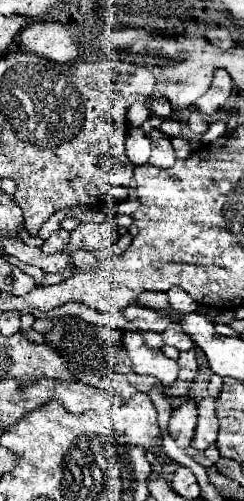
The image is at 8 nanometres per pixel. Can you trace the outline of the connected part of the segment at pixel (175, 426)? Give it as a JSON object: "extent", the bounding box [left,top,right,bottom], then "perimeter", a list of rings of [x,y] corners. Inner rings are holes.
{"extent":[169,399,197,449],"perimeter":[[[189,399],[181,407],[171,411],[171,421],[169,421],[169,435],[183,447],[187,449],[193,441],[193,433],[197,427],[197,407]]]}

